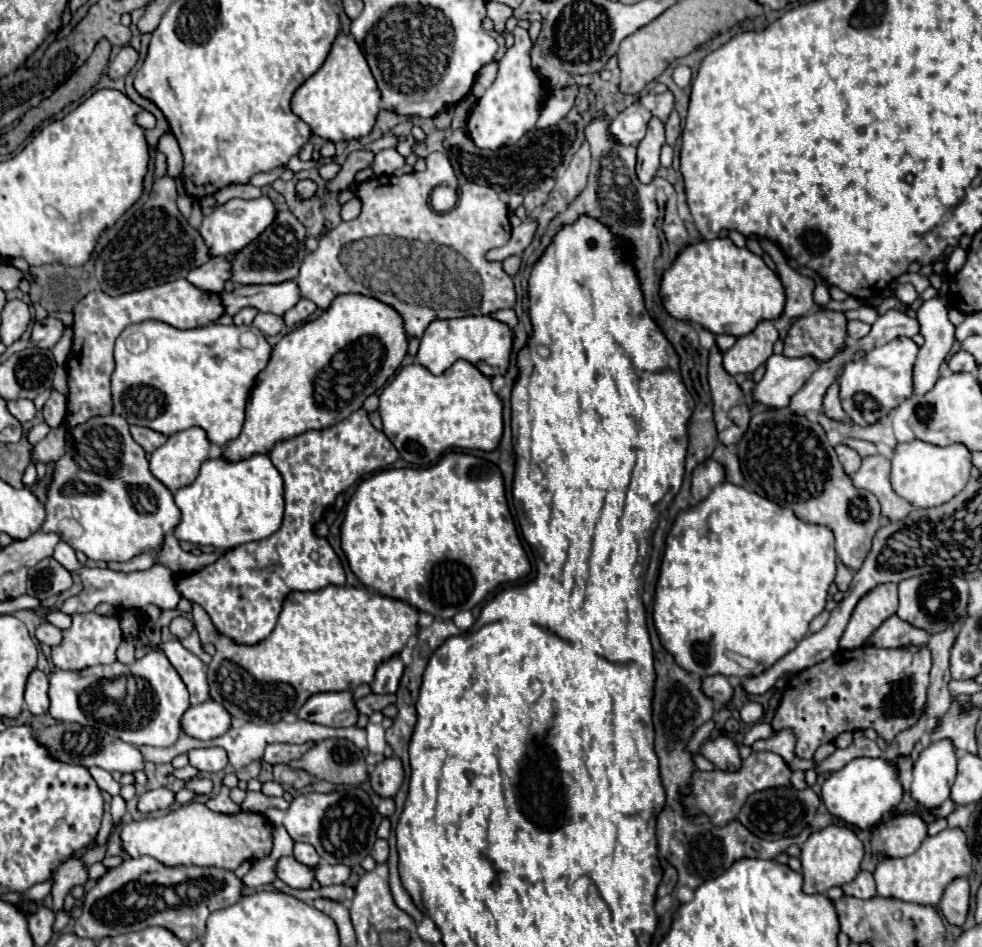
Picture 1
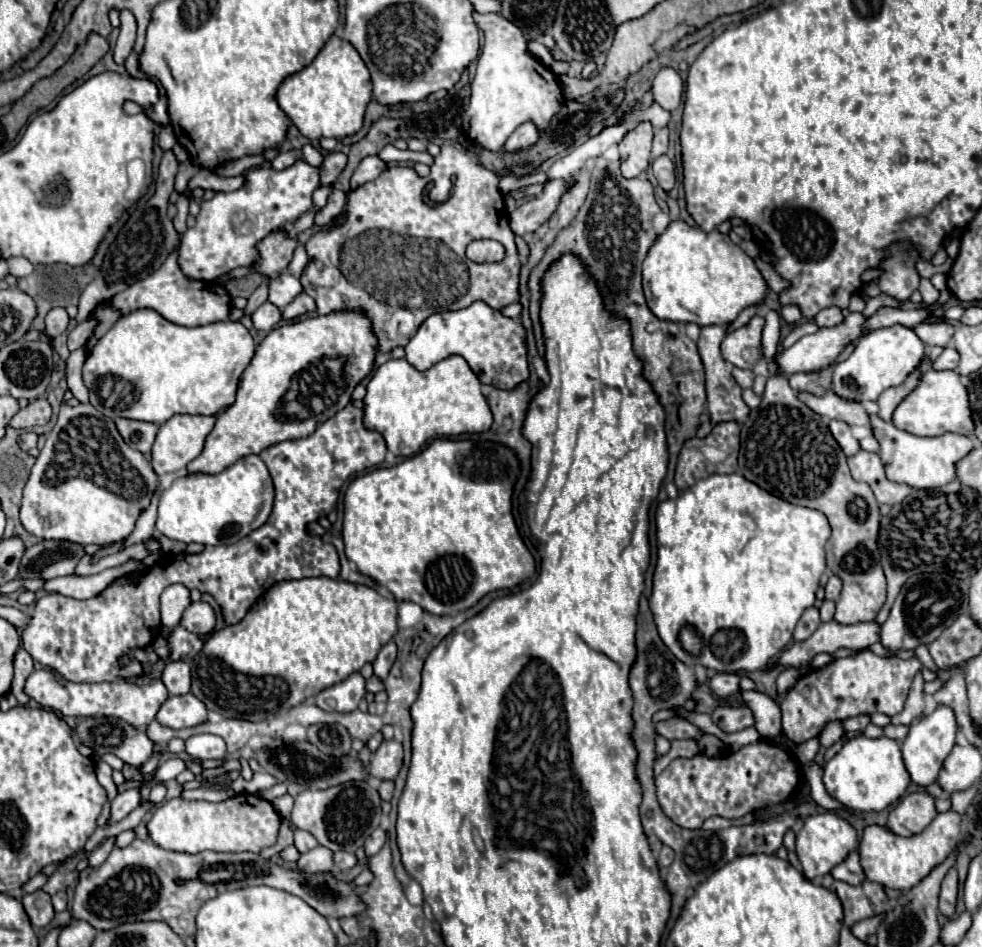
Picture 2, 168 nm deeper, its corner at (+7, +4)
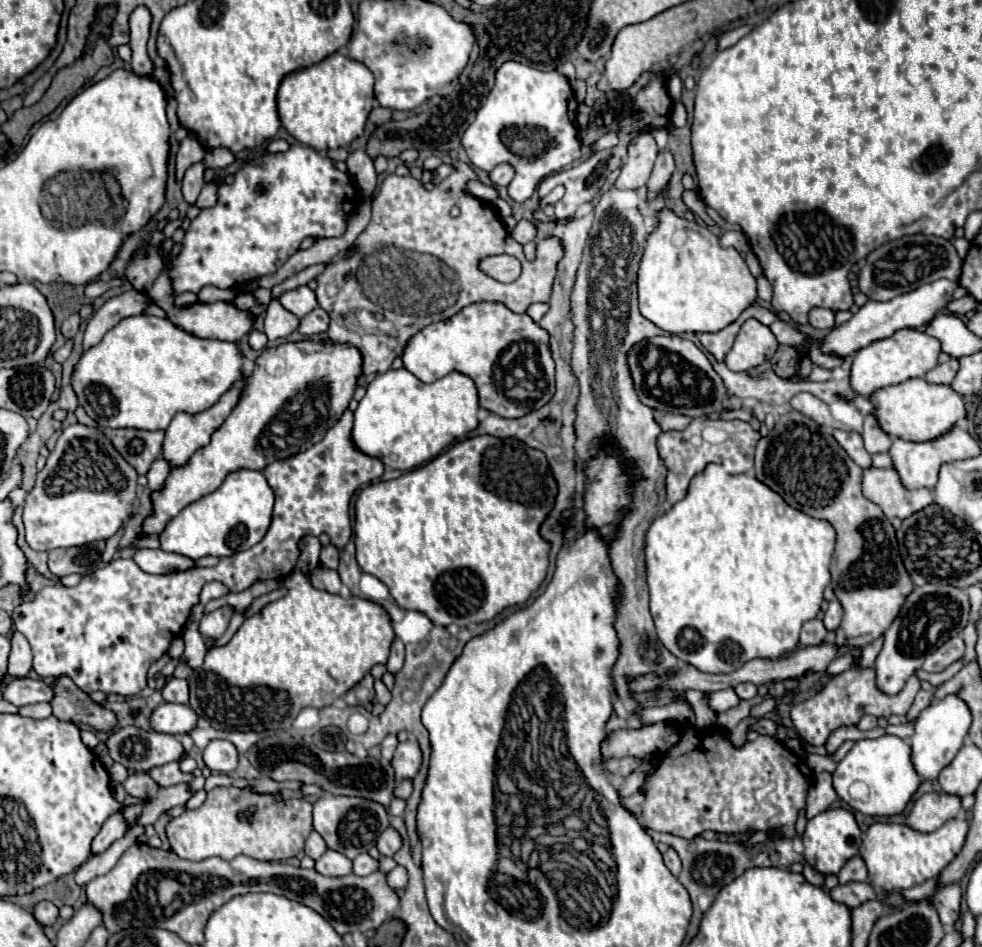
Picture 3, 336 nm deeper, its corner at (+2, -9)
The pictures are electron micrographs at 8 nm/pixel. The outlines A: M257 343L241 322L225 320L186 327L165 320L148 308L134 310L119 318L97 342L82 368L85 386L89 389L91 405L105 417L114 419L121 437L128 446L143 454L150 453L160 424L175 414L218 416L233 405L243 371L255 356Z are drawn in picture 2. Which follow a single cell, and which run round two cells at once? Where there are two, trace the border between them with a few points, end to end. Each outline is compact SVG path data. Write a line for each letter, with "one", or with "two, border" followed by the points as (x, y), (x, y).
A: two, border (114, 419), (119, 416), (127, 417), (151, 421), (159, 425)

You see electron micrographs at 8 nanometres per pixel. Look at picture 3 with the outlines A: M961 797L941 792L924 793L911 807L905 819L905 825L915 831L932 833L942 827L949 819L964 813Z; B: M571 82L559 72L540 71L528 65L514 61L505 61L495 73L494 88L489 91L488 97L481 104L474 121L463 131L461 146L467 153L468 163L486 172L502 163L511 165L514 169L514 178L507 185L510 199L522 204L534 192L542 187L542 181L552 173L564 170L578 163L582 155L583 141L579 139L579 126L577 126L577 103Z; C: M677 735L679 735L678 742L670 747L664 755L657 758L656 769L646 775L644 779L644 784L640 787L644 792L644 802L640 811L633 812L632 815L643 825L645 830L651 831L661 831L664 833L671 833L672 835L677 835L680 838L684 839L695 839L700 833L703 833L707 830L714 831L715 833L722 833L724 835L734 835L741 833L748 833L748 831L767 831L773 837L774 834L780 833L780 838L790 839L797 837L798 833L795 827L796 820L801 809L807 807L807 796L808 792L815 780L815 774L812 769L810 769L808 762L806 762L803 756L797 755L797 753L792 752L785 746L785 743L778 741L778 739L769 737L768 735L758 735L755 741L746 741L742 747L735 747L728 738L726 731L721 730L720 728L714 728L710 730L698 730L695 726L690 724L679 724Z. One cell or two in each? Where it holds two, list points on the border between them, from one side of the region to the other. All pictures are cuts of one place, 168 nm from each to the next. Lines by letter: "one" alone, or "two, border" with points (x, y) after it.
A: one
B: one
C: one

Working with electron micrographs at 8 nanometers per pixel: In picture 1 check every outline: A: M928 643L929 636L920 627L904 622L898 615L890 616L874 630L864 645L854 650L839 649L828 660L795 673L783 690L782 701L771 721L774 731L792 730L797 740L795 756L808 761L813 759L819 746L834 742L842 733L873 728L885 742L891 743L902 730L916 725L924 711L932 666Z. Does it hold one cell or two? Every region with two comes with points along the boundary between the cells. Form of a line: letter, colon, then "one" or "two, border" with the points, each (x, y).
A: two, border (864, 645), (871, 644), (885, 648), (908, 645), (926, 647)

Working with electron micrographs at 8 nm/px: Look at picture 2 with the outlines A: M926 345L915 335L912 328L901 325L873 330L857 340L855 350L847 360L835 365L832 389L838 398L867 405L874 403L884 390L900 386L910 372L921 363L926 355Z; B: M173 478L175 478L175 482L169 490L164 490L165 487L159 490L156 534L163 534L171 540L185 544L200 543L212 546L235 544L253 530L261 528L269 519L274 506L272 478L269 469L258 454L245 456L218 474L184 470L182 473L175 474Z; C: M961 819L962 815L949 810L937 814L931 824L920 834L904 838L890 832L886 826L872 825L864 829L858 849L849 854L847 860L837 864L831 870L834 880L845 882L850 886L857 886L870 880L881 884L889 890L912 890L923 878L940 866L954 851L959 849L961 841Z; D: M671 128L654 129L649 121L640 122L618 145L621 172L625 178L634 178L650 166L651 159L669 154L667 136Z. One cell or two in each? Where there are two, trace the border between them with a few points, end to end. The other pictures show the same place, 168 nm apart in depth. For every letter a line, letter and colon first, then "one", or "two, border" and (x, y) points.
A: one
B: one
C: two, border (857, 850), (859, 863), (866, 879)
D: two, border (655, 130), (651, 140), (652, 158)

